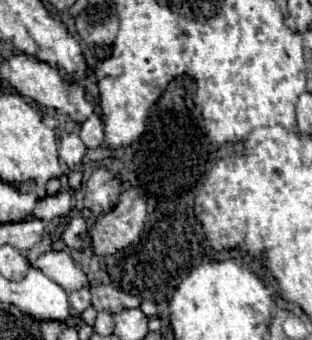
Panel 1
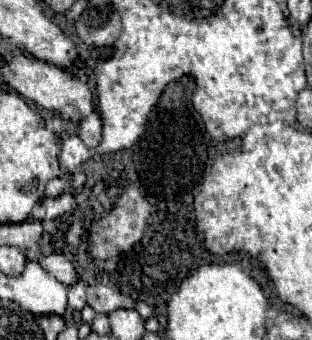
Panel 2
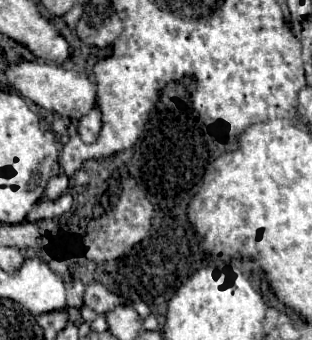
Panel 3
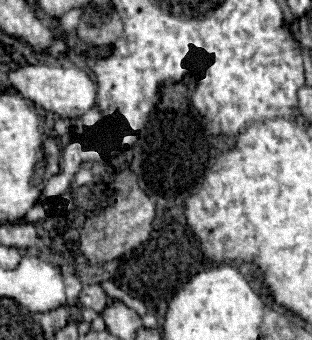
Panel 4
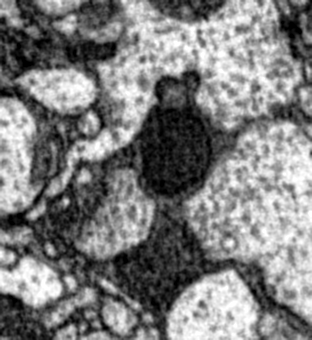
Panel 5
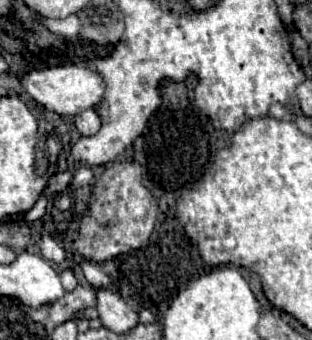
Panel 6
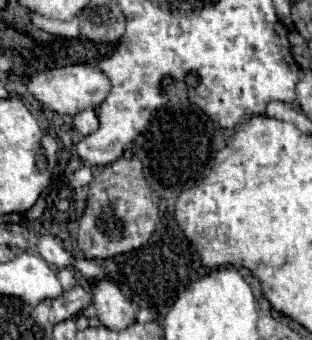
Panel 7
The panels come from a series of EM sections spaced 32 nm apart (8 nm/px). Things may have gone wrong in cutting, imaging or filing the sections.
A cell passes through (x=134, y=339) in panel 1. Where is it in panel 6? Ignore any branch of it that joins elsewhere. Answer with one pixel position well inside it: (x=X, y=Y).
(x=115, y=313)

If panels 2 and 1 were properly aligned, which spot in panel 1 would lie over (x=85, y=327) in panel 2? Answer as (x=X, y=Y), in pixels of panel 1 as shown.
(x=86, y=327)

